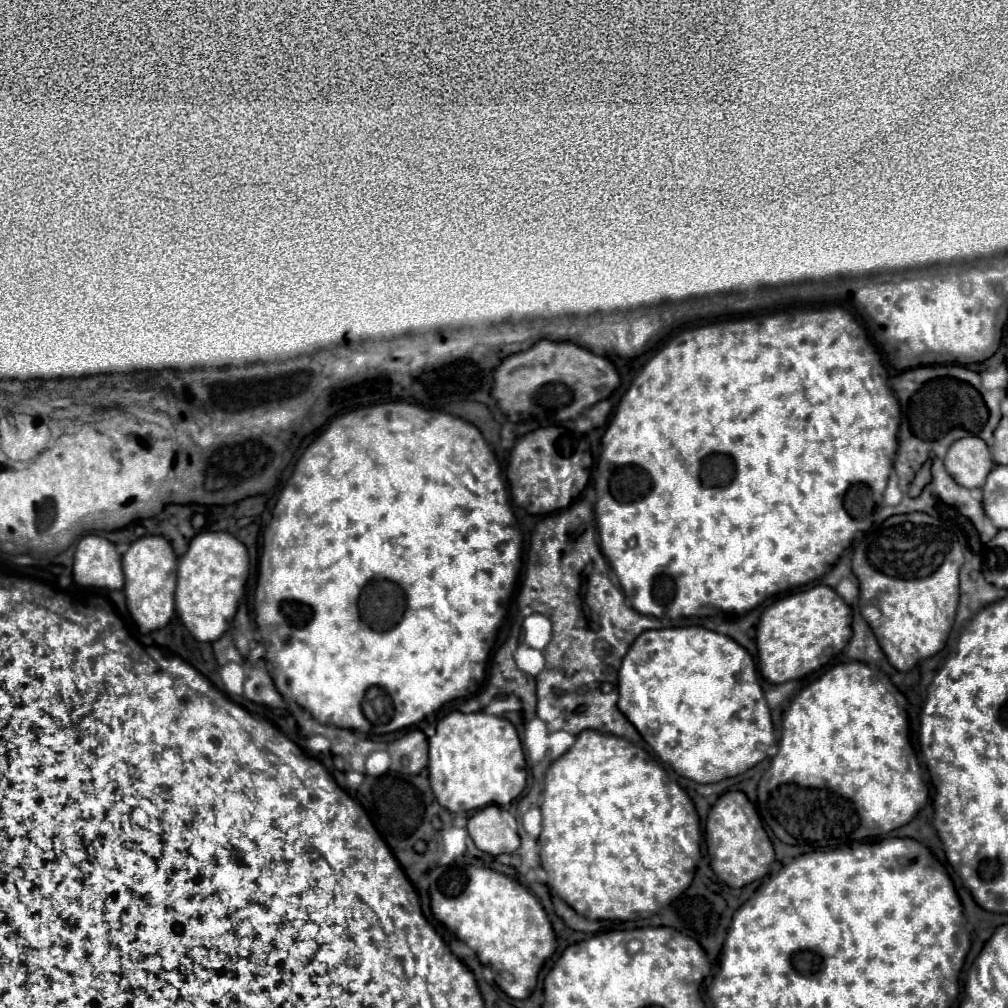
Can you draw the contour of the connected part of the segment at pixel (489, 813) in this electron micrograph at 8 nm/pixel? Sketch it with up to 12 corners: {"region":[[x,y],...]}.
{"region":[[486,806],[468,834],[488,854],[520,846],[516,818]]}

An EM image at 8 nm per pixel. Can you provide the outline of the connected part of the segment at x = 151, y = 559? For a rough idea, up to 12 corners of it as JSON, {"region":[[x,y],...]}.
{"region":[[142,536],[122,570],[128,612],[142,634],[175,613],[176,554]]}

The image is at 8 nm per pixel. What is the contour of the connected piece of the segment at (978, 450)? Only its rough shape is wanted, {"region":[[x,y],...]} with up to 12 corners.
{"region":[[956,440],[944,464],[964,488],[982,488],[994,468],[986,442]]}

